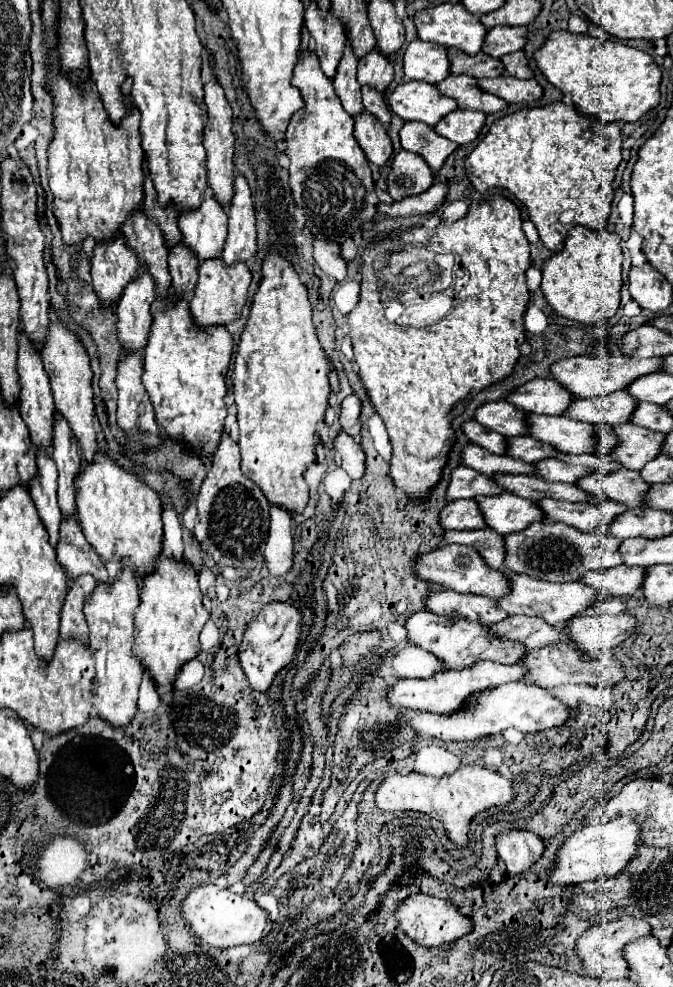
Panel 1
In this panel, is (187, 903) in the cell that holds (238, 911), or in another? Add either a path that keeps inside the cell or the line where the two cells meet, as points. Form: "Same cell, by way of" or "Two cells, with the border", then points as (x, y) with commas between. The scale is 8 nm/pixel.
Same cell, by way of (221, 914)

